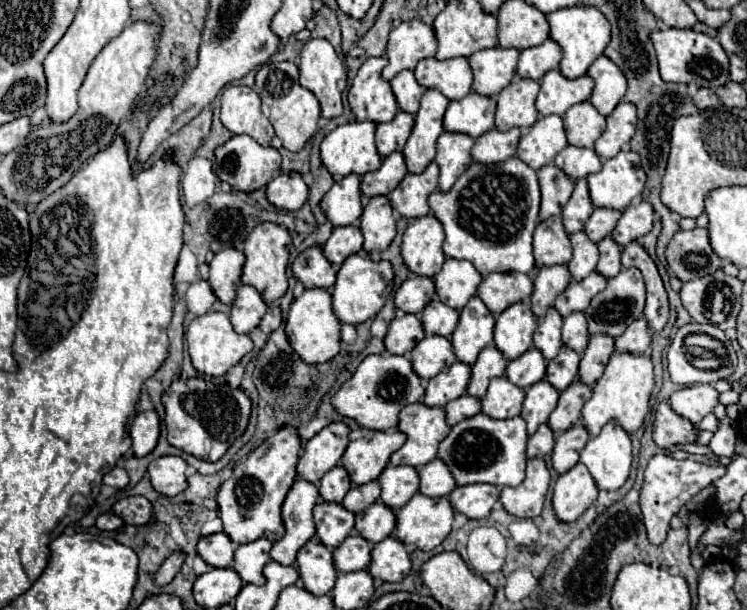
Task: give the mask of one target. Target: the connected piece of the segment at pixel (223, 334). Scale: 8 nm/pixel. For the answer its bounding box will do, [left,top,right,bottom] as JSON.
[186,311,252,377]

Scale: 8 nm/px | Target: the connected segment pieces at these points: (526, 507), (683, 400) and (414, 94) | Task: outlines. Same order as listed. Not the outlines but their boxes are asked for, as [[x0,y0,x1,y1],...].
[[500,459,550,519],[670,385,718,423],[390,71,424,115]]

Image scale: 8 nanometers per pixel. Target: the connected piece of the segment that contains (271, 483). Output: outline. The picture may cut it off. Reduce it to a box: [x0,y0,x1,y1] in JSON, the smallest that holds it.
[218,427,300,545]

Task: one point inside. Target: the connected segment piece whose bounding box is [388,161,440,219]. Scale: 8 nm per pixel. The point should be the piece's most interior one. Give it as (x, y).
(410, 198)

